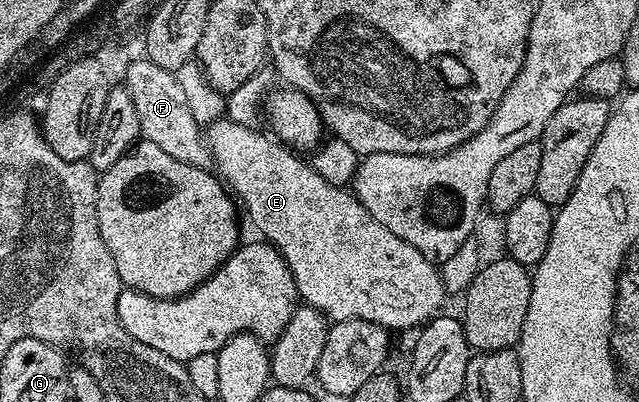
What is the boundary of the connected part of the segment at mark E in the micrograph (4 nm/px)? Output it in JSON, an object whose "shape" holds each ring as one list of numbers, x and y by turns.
{"shape":[[220,118,206,125,205,143,211,150,211,163,222,183,241,204,243,199,252,226,285,258,293,274,299,300,306,307,317,309,330,321,361,319,393,332,405,328,418,329,440,315,442,308,439,307,445,299,440,269,426,260,417,246,409,246,409,242,397,238,393,230,385,230,385,226,381,226,381,222,377,222,377,218,361,206,354,191,325,182,325,178,321,178,306,159,299,157,302,155,270,135,262,136,257,129,249,124]]}

